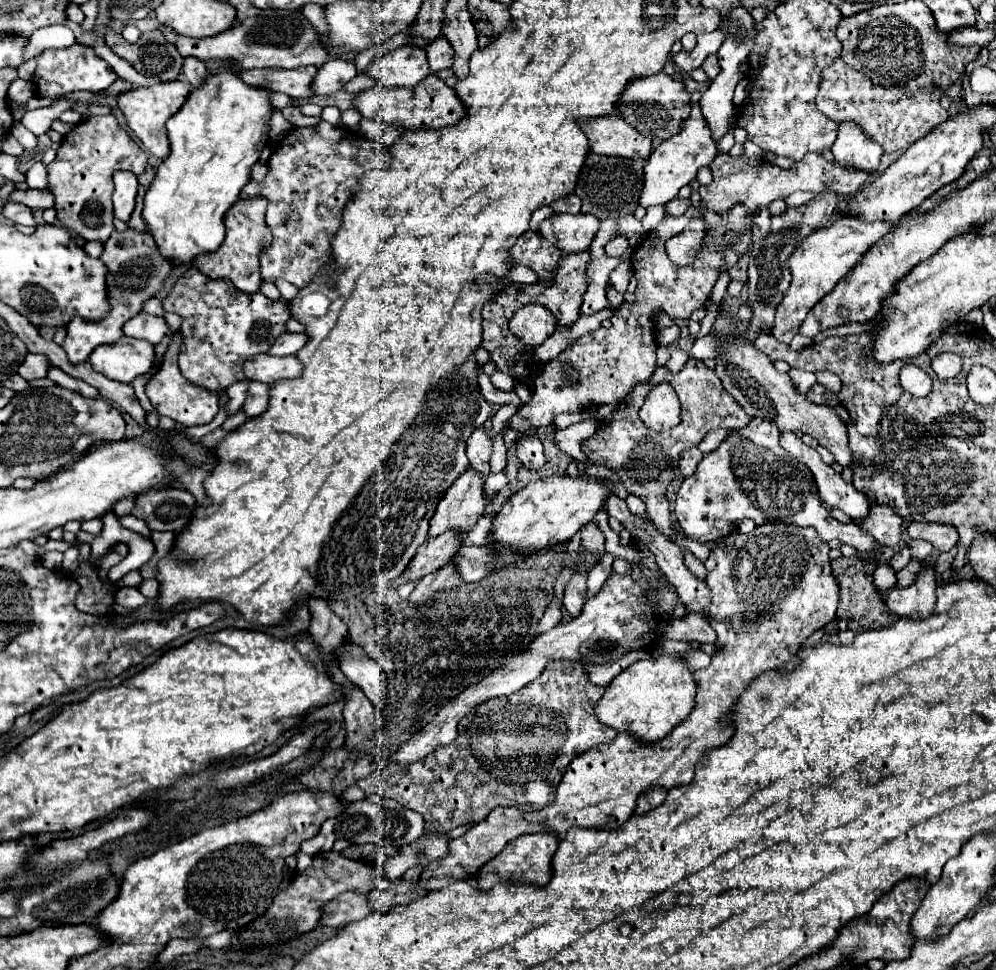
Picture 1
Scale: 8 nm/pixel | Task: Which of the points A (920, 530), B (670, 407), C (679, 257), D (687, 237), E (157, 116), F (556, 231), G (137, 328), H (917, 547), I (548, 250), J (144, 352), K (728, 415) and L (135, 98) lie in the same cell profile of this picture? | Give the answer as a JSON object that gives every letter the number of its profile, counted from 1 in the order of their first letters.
{"A":1,"B":2,"C":3,"D":3,"E":4,"F":5,"G":6,"H":7,"I":8,"J":9,"K":10,"L":4}

